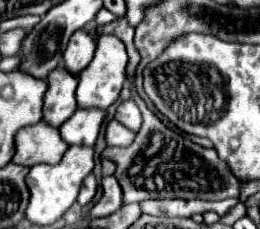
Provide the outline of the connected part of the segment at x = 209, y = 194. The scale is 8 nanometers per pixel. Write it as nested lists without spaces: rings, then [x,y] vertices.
[[[133,90],[135,102],[143,114],[143,126],[137,132],[135,140],[127,148],[105,148],[101,158],[107,158],[115,164],[115,178],[123,190],[123,204],[155,200],[155,198],[199,198],[199,200],[225,200],[239,198],[243,180],[237,178],[231,168],[219,160],[215,148],[203,148],[189,138],[181,136],[167,128],[137,96]]]

